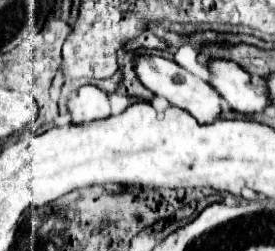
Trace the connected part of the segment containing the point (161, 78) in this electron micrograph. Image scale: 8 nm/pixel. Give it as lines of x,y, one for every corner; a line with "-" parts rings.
135,55
133,57
133,71
145,89
149,89
153,95
167,99
171,105
191,113
197,121
209,123
209,121
219,119
219,111
221,111
219,99
221,97
217,97
217,91
201,77
195,77
187,69
179,67
175,61
165,59
165,57
157,57
157,55

